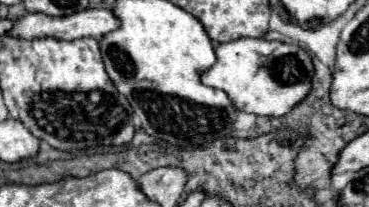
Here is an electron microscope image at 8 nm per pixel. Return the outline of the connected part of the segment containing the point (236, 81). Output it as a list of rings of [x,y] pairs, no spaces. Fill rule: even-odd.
[[[244,37],[230,43],[218,43],[214,51],[218,61],[208,71],[204,71],[200,79],[208,87],[226,91],[238,111],[282,117],[310,91],[314,67],[310,55],[302,47],[294,47],[280,41]]]

